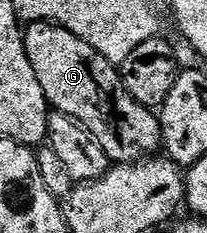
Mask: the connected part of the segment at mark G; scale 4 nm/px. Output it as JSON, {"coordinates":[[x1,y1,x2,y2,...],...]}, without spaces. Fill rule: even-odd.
{"coordinates":[[33,22,24,29,27,58,31,58,31,67,35,69,35,78,39,78,39,86,43,86,43,94,49,99,52,111,62,112,74,122,80,124,86,132,90,132,95,142,109,156,114,165,136,164,152,157,156,148,162,147,161,122,158,113,152,108,144,108,125,88,121,80,118,65,113,64,99,50,83,42,71,30,60,28,58,24]]}

